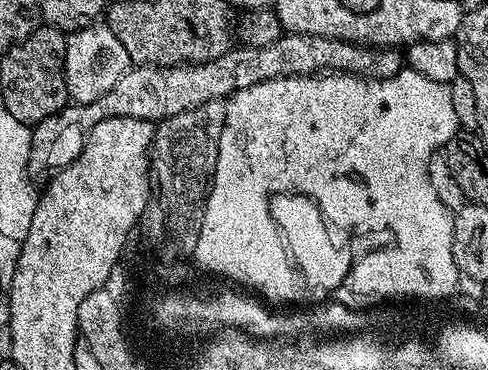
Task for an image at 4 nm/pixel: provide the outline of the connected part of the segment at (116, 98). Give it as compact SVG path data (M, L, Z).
M289 32L270 42L270 46L236 46L232 51L213 60L204 60L201 64L175 64L172 68L133 66L94 104L73 107L35 125L32 128L28 170L33 177L48 178L74 162L76 155L84 149L88 129L105 116L159 122L167 116L182 114L187 108L197 108L211 100L224 100L246 86L283 76L348 73L361 76L363 80L385 80L396 76L405 67L405 57L396 52L399 51L395 47L365 48L362 44L351 44L338 38Z

